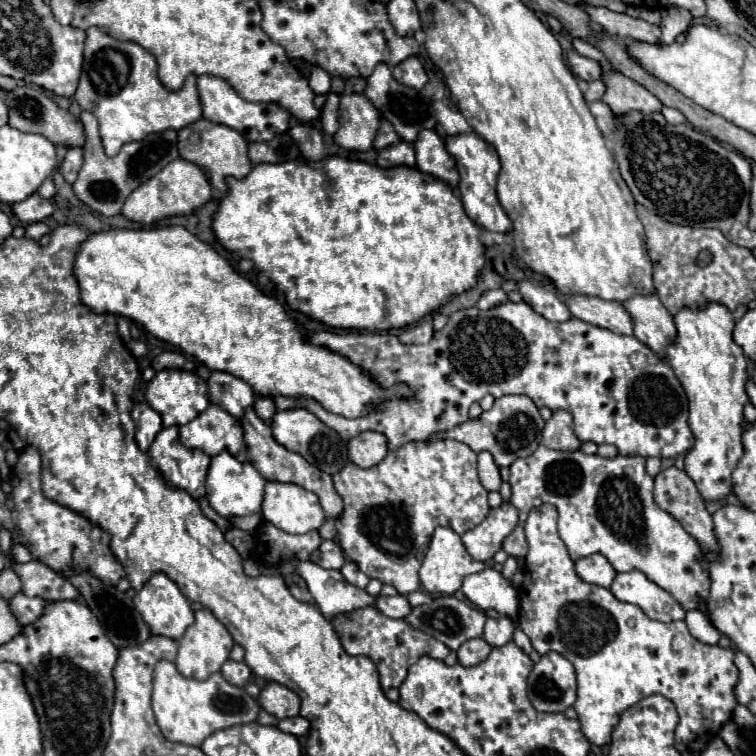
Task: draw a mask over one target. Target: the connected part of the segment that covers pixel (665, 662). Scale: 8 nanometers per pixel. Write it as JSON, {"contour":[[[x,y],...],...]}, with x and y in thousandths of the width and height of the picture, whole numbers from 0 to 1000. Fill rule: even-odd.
{"contour":[[[720,667],[706,672],[696,688],[696,714],[698,733],[693,749],[693,770],[685,778],[688,786],[688,812],[685,825],[693,839],[701,844],[704,857],[712,865],[722,865],[728,860],[743,865],[762,884],[765,915],[759,939],[765,942],[765,952],[770,958],[770,971],[788,987],[807,984],[807,974],[820,955],[820,944],[847,929],[852,921],[876,918],[894,931],[899,944],[899,955],[894,963],[894,992],[907,995],[929,995],[960,952],[968,950],[968,942],[976,931],[971,910],[979,889],[971,878],[971,860],[937,854],[915,844],[907,823],[870,823],[857,817],[844,802],[828,799],[812,791],[804,778],[775,772],[759,757],[759,743],[751,735],[746,717],[735,701],[735,672],[730,667]]]}

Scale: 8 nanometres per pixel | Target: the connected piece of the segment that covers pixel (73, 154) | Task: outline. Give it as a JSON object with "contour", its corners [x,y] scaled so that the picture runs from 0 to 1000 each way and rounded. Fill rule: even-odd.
{"contour":[[[90,196],[85,214],[79,220],[79,228],[90,243],[98,243],[103,228],[108,222],[108,196]]]}

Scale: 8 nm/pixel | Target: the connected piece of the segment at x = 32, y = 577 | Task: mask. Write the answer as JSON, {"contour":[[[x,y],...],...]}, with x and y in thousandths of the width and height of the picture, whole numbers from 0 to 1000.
{"contour":[[[40,741],[34,746],[13,743],[11,749],[29,767],[29,786],[34,788],[53,788],[58,794],[98,794],[106,786],[101,783],[93,767],[74,759],[56,743],[48,741]]]}

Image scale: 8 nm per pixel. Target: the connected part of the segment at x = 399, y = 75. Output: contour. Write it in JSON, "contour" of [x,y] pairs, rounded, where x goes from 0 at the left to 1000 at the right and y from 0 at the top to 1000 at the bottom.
{"contour":[[[542,74],[540,79],[529,82],[524,90],[519,90],[519,98],[524,106],[529,106],[532,111],[545,114],[550,119],[556,119],[566,108],[566,101],[550,74]]]}

